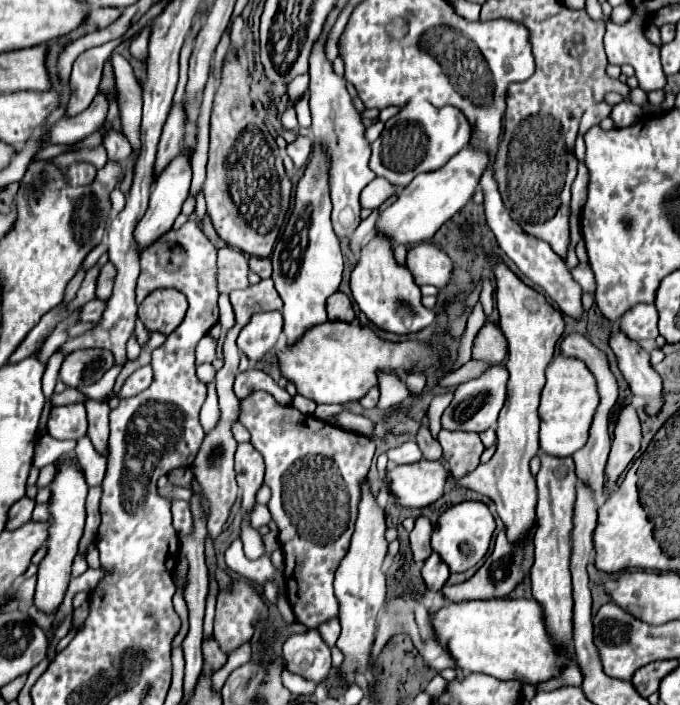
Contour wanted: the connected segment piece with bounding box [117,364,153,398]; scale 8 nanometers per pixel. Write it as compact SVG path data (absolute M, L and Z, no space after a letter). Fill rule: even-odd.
M147 364L147 366L141 366L139 370L135 370L135 372L125 380L125 384L121 386L121 390L119 390L117 396L119 396L119 398L131 398L131 396L143 392L143 390L151 384L151 378L153 378L151 366L149 366L149 364Z

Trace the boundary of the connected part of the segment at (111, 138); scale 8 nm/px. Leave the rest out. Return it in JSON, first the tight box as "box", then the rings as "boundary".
{"box":[103,132,131,162],"boundary":[[[109,132],[105,138],[103,138],[103,146],[107,148],[107,154],[109,154],[109,160],[111,162],[125,162],[127,156],[131,154],[131,144],[129,140],[123,136],[123,134],[117,134],[117,132]]]}

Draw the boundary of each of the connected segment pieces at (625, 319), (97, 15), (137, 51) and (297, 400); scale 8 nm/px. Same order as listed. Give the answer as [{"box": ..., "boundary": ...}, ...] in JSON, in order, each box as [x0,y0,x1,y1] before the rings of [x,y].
[{"box":[619,304,657,340],"boundary":[[[637,304],[619,318],[619,330],[631,340],[657,338],[657,308],[655,304]]]},{"box":[85,8,121,28],"boundary":[[[107,8],[103,12],[87,12],[87,18],[85,22],[95,22],[99,28],[105,28],[109,26],[121,12],[119,10],[113,10],[113,8]]]},{"box":[129,24,151,60],"boundary":[[[151,24],[149,26],[145,26],[133,40],[131,40],[131,44],[129,44],[129,52],[131,52],[131,56],[133,58],[137,58],[137,60],[147,60],[147,46],[149,46],[149,36],[151,36]]]},{"box":[293,394,317,416],"boundary":[[[299,394],[293,398],[293,406],[295,406],[299,412],[307,414],[307,416],[311,416],[311,414],[315,412],[315,408],[317,408],[317,404],[315,404],[315,402],[311,402],[311,400],[307,400],[307,398],[299,396]]]}]

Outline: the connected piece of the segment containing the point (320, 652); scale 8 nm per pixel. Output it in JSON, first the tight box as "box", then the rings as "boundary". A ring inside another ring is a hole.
{"box":[283,628,331,682],"boundary":[[[315,628],[287,638],[283,644],[283,656],[287,670],[315,682],[323,682],[331,668],[329,646]]]}

